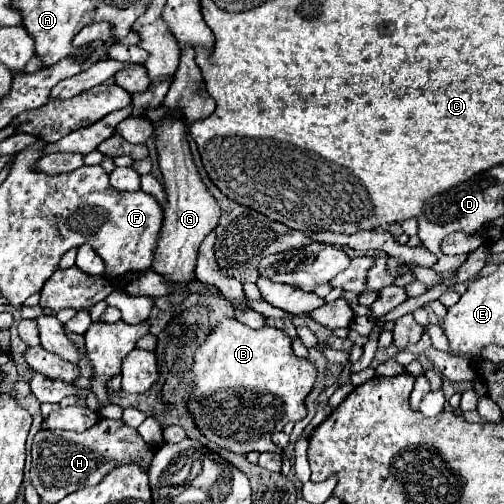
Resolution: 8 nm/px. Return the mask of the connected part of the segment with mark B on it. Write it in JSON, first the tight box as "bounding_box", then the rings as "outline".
{"bounding_box":[186,318,316,454],"outline":[[[222,318],[210,330],[208,338],[194,352],[192,372],[194,380],[186,396],[186,412],[194,418],[194,424],[202,436],[234,454],[278,452],[278,448],[272,444],[272,434],[282,432],[284,424],[298,422],[306,416],[304,400],[316,382],[316,368],[308,360],[294,356],[288,334],[272,326],[254,330],[236,318]]]}

